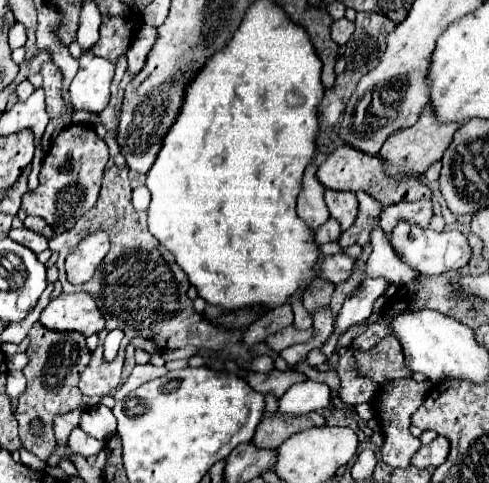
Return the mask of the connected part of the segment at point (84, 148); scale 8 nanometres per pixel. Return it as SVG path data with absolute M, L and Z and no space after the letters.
M67 126L59 132L45 154L39 172L39 186L23 194L21 208L29 216L45 218L55 232L71 230L77 218L81 218L81 214L91 210L91 206L97 202L107 160L107 144L95 134L91 126Z

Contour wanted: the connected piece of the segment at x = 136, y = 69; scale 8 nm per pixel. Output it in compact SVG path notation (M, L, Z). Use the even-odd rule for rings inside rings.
M143 26L139 30L139 34L133 38L131 42L131 48L127 52L127 62L129 62L129 76L137 76L145 64L145 58L147 54L151 52L153 44L157 40L157 30L153 26Z

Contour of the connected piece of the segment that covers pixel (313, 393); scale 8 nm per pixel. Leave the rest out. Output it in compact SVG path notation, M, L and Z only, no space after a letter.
M305 380L305 382L297 382L293 384L277 402L277 412L267 414L267 416L277 416L277 414L309 414L315 412L319 408L329 408L329 386L323 382L313 382L313 380Z

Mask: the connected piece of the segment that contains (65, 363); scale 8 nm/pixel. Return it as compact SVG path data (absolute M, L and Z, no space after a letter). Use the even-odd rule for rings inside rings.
M35 322L33 328L27 334L29 346L27 346L27 356L29 362L23 368L23 374L27 378L27 388L19 396L19 406L15 410L15 418L19 422L19 438L25 446L25 450L33 452L37 458L47 462L57 446L55 434L53 434L53 420L59 414L65 414L75 408L91 408L101 402L101 398L85 398L79 390L79 376L87 368L91 352L85 346L85 336L77 332L57 332L57 330L45 330L41 322ZM33 418L41 418L45 428L41 436L33 436L29 430L29 424Z

